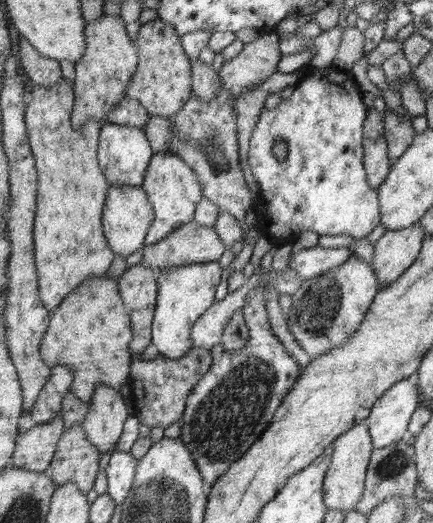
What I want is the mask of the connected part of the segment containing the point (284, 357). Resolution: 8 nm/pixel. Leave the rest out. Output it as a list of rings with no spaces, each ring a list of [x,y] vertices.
[[[254,288],[246,294],[243,317],[249,330],[248,344],[239,352],[224,351],[218,358],[213,358],[207,373],[194,385],[186,400],[186,408],[181,418],[182,435],[179,439],[192,455],[207,489],[224,474],[228,467],[238,460],[252,443],[260,438],[270,426],[270,420],[282,400],[298,380],[301,370],[296,359],[284,348],[280,339],[273,333],[266,310],[264,290]]]

